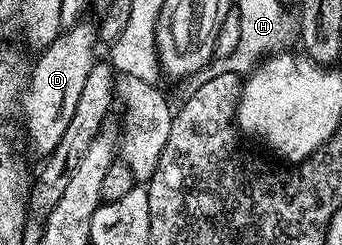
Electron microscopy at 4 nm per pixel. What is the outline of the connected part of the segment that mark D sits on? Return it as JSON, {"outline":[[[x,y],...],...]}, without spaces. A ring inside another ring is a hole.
{"outline":[[[80,21],[62,30],[56,41],[38,54],[41,56],[32,64],[29,86],[21,96],[19,115],[23,120],[23,131],[29,134],[34,149],[41,157],[48,157],[55,145],[63,141],[63,133],[67,133],[67,125],[71,125],[71,116],[75,114],[75,105],[79,105],[79,97],[83,94],[83,85],[91,74],[93,64],[98,62],[98,28],[87,22]]]}

